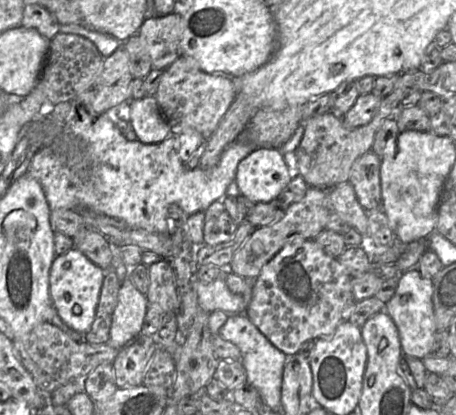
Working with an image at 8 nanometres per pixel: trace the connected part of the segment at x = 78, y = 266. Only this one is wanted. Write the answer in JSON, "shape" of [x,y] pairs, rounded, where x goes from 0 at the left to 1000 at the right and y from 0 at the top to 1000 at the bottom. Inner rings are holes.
{"shape":[[[164,595],[145,612],[123,614],[110,648],[110,711],[127,759],[160,795],[191,802],[208,769],[230,655]]]}

